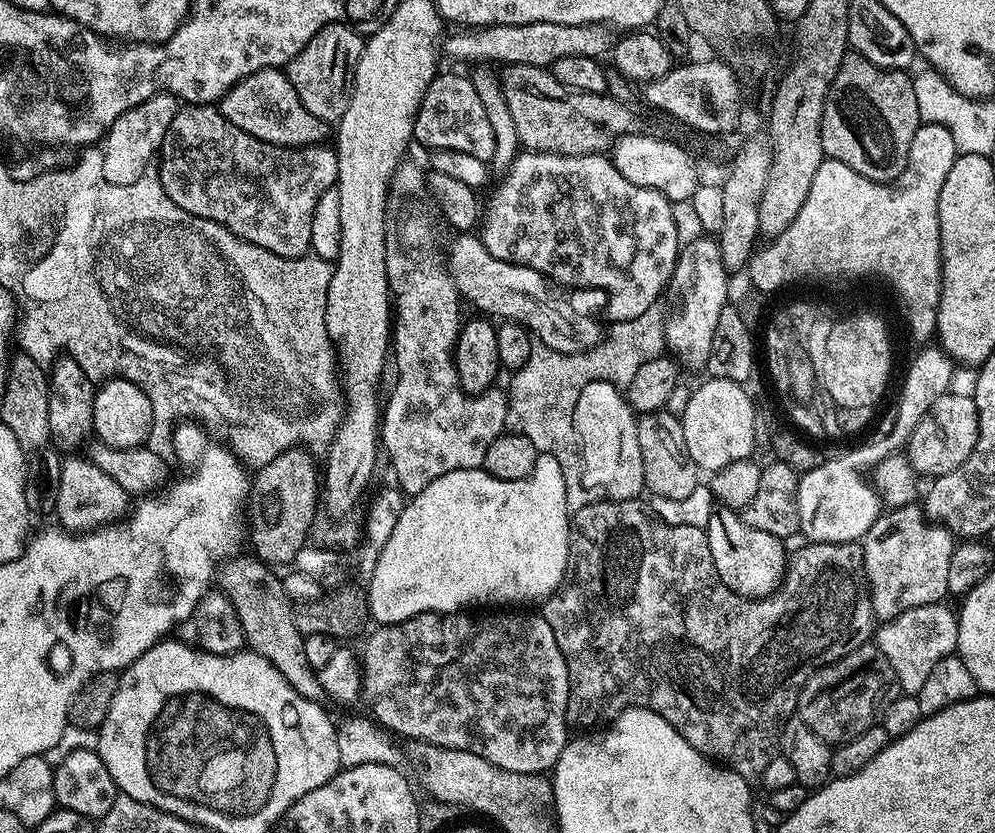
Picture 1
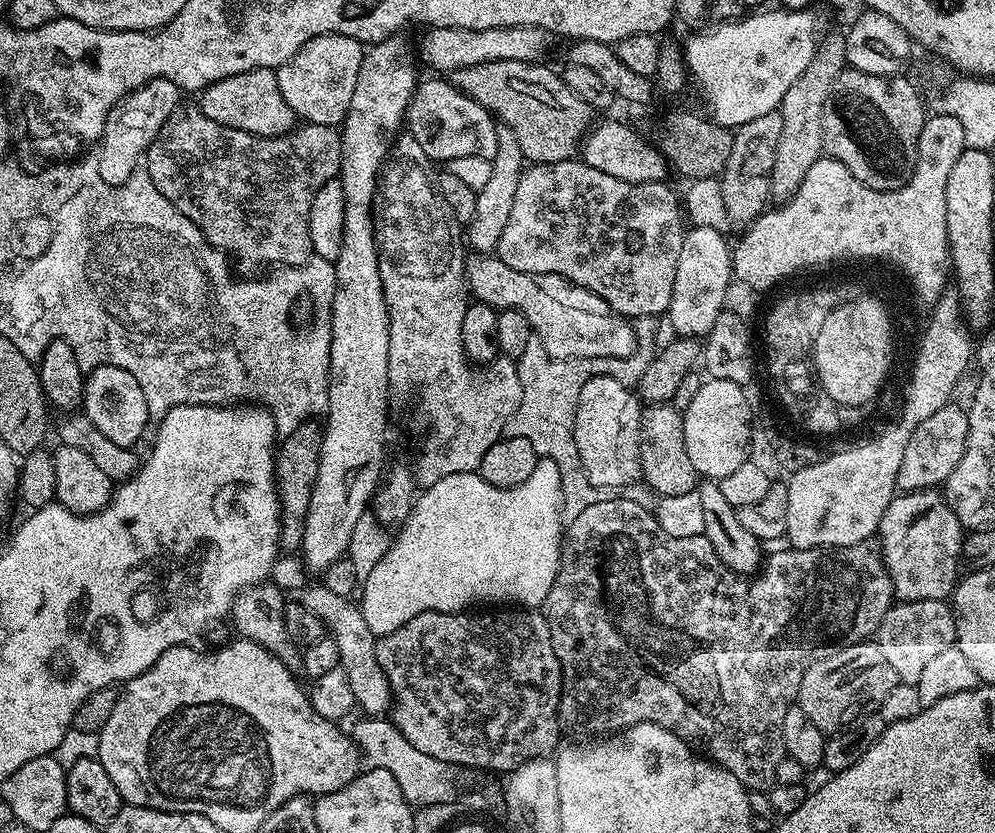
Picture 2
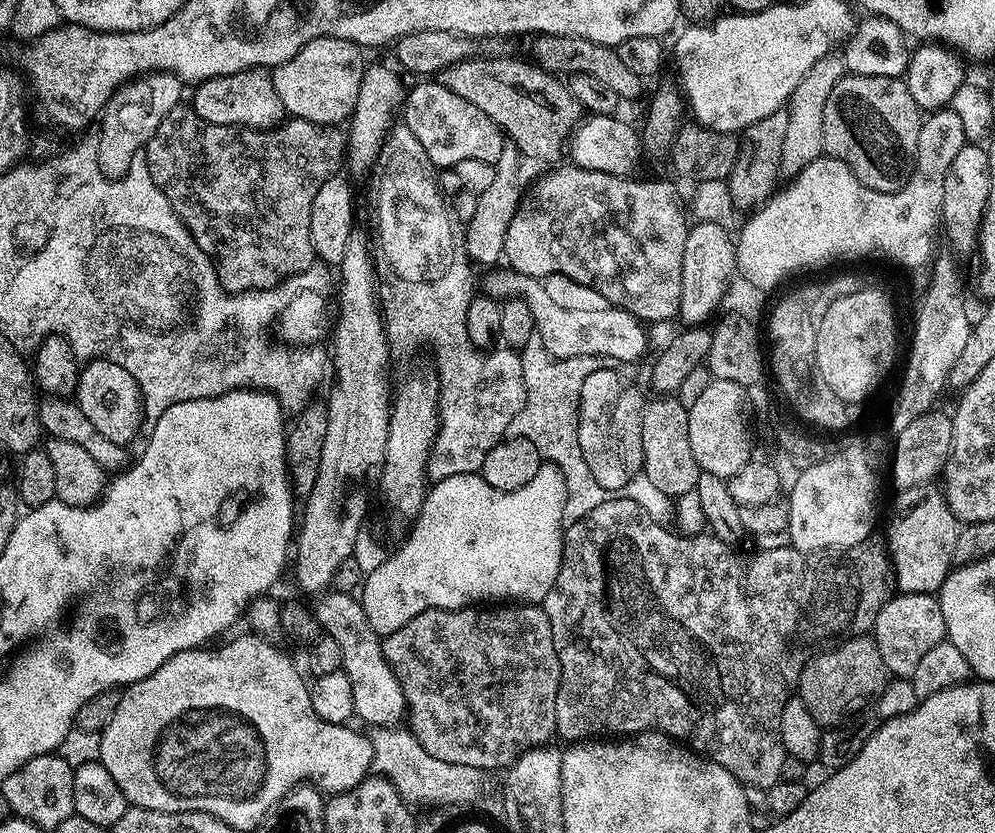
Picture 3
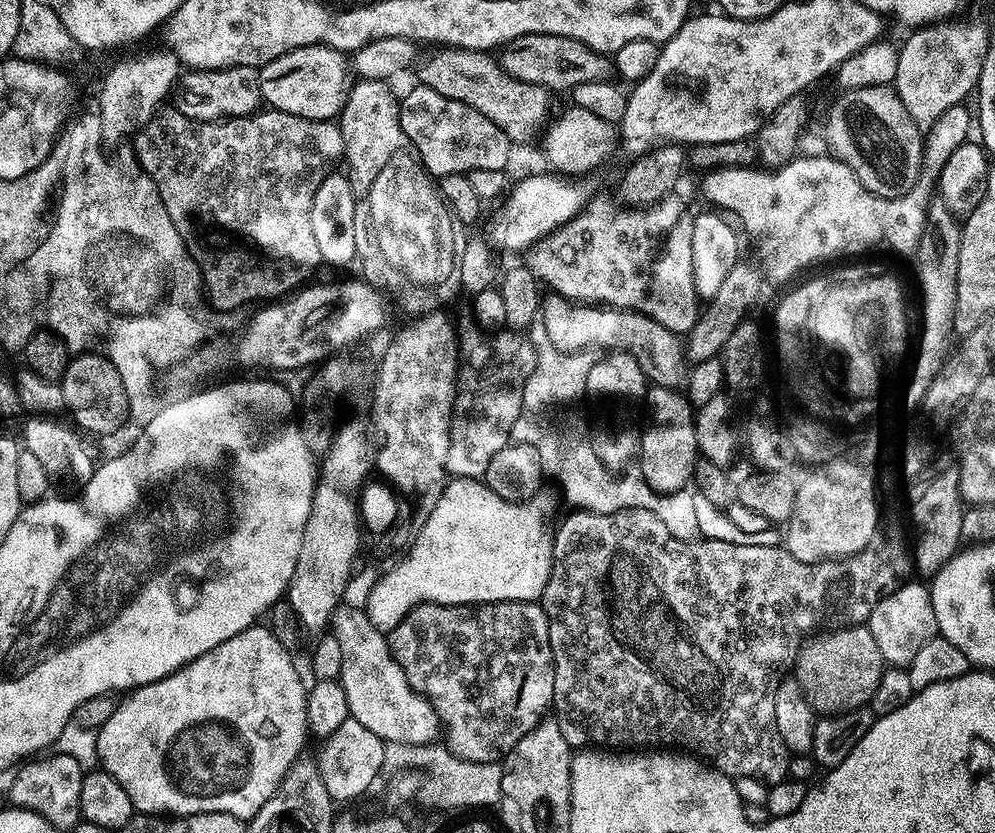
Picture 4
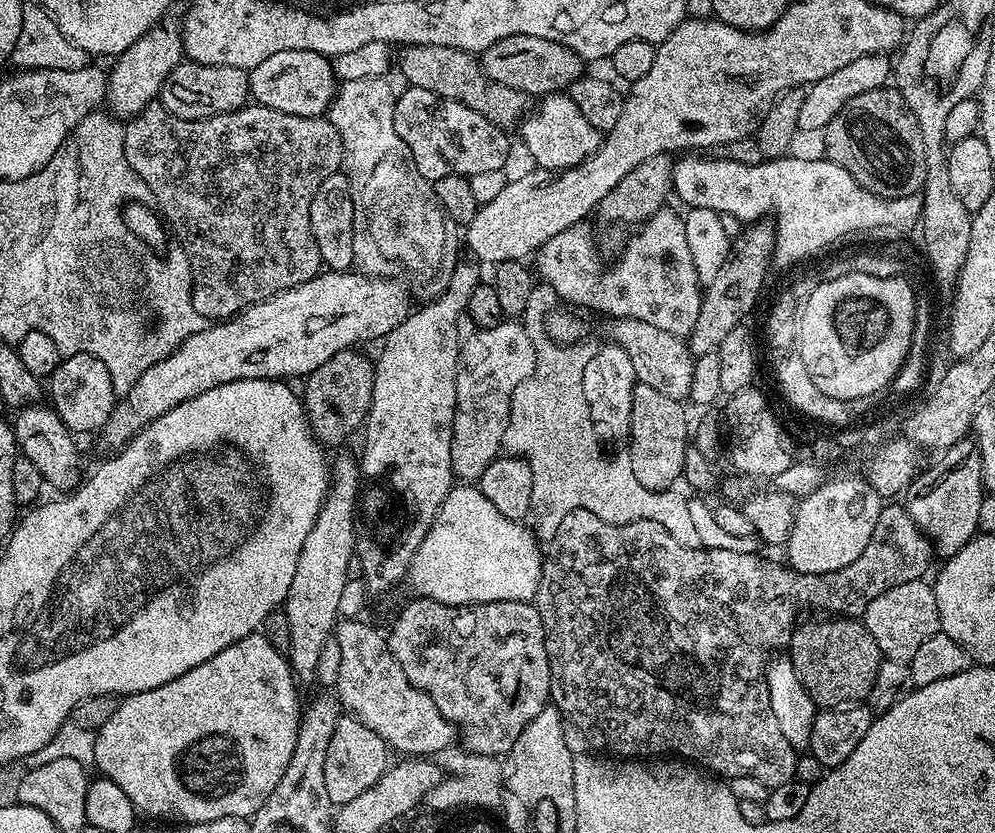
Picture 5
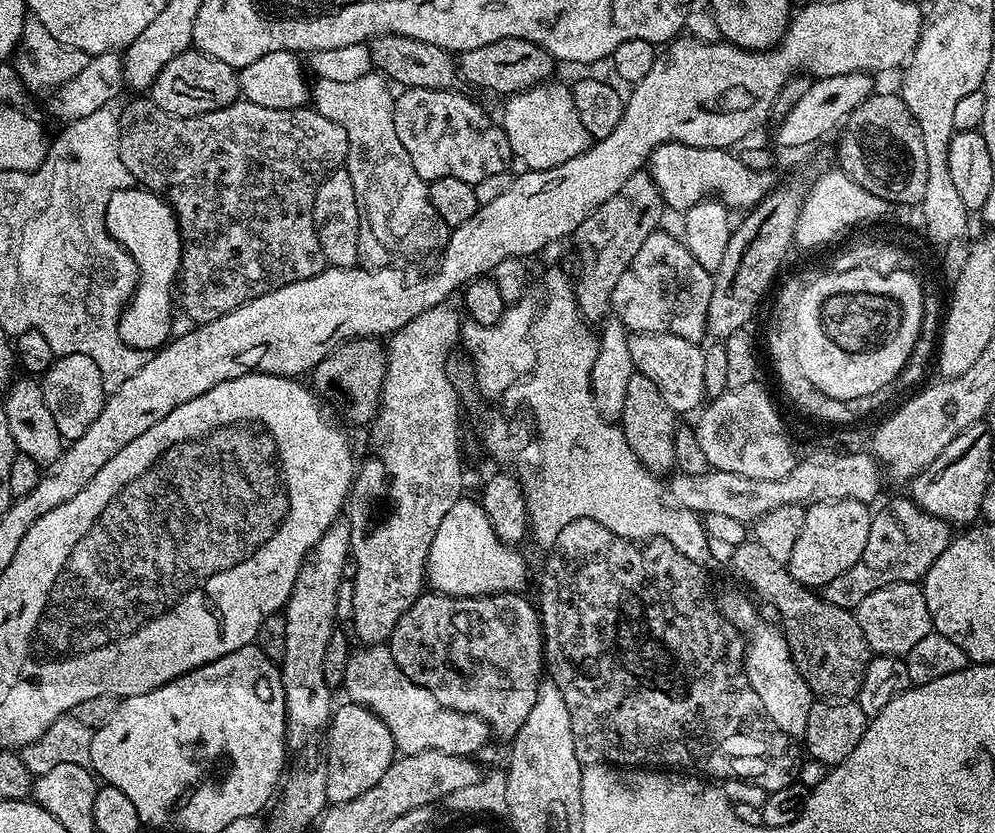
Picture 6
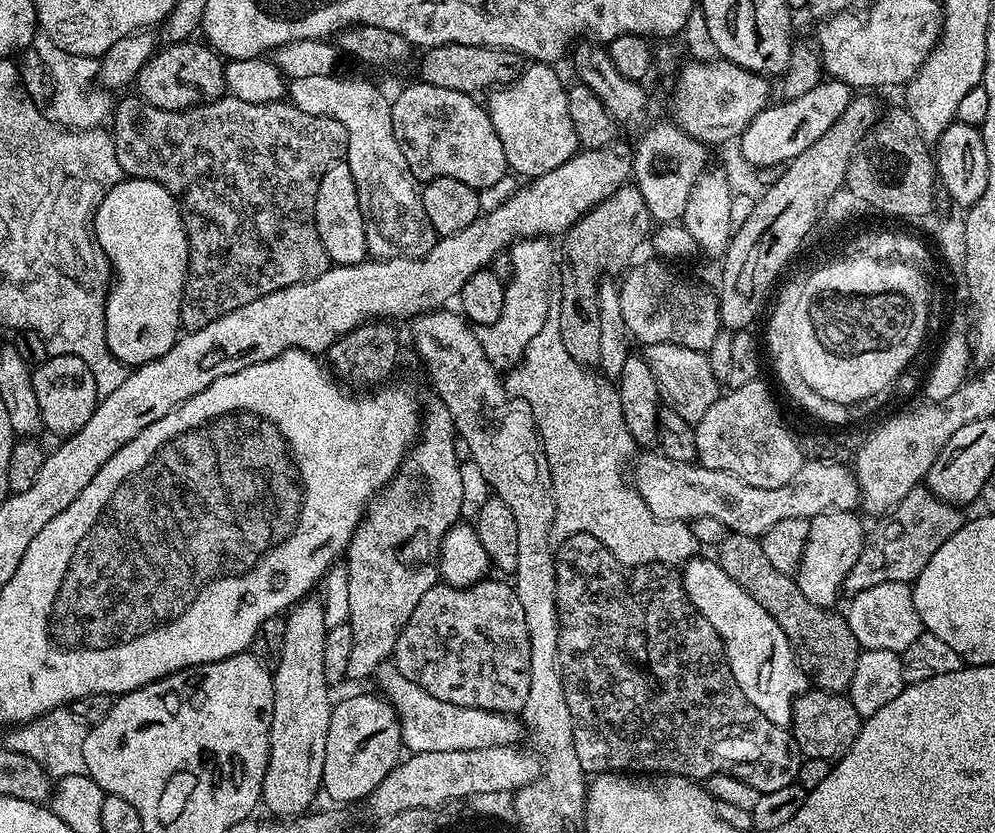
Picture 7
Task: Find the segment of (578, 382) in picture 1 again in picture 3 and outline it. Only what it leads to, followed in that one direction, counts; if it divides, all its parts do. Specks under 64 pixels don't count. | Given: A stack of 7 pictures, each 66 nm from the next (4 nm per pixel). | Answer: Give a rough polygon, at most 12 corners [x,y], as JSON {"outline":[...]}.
{"outline":[[536,331],[522,347],[526,396],[508,436],[558,466],[565,521],[606,493],[578,446],[582,382],[603,356],[555,360]]}

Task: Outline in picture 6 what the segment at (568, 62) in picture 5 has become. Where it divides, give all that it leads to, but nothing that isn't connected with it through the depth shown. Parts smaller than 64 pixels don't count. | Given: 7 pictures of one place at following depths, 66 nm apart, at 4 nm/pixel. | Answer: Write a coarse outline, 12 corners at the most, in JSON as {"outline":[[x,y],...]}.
{"outline":[[528,39],[461,53],[458,72],[501,96],[545,83],[556,62]]}

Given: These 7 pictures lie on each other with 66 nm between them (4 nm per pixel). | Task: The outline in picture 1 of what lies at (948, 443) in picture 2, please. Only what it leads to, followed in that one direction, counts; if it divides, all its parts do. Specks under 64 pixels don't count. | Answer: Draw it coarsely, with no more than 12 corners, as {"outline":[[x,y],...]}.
{"outline":[[949,390],[908,440],[913,472],[935,478],[970,458],[978,410]]}

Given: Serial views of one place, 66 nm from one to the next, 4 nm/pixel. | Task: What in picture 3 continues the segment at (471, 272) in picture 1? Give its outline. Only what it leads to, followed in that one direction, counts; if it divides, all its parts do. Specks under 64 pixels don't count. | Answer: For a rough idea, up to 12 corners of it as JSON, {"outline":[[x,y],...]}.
{"outline":[[505,271],[555,360],[628,364],[648,348],[624,308],[567,308],[535,276]]}

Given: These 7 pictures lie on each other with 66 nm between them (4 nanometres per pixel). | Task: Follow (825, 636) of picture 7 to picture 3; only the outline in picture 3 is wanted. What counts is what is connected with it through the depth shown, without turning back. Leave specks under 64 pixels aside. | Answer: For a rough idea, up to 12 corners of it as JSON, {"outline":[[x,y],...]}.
{"outline":[[860,634],[817,651],[798,699],[822,726],[863,713],[890,673]]}

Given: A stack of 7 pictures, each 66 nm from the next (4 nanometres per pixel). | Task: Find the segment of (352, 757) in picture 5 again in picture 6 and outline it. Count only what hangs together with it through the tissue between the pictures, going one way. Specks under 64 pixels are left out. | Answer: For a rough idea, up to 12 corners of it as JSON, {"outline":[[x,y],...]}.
{"outline":[[339,705],[328,803],[366,794],[396,759],[382,718]]}

